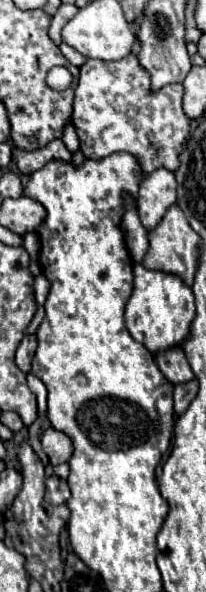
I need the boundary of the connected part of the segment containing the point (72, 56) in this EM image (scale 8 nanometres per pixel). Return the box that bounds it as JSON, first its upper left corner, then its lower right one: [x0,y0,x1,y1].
[60,44,86,66]

